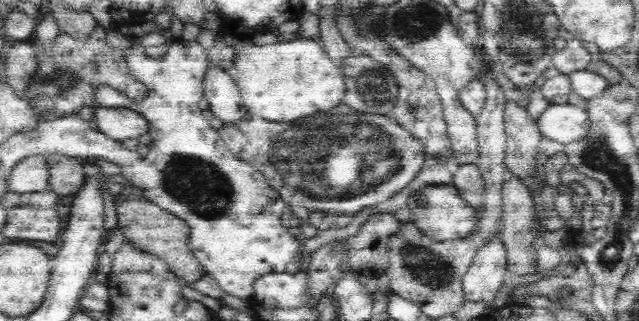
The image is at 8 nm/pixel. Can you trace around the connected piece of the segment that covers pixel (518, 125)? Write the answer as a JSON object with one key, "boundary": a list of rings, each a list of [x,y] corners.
{"boundary":[[[515,102],[505,104],[505,134],[507,134],[507,154],[505,164],[519,180],[527,182],[537,164],[537,152],[541,146],[541,132],[537,120],[531,118],[527,108]]]}

